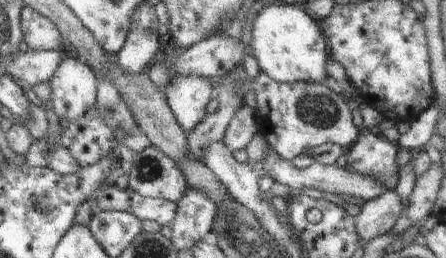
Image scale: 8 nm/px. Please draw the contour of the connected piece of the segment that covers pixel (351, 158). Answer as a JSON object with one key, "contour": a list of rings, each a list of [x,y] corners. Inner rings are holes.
{"contour":[[[365,130],[346,149],[345,168],[351,168],[363,175],[375,176],[387,189],[393,189],[397,185],[397,173],[400,171],[397,149],[396,143],[390,142],[381,134],[375,135]]]}

